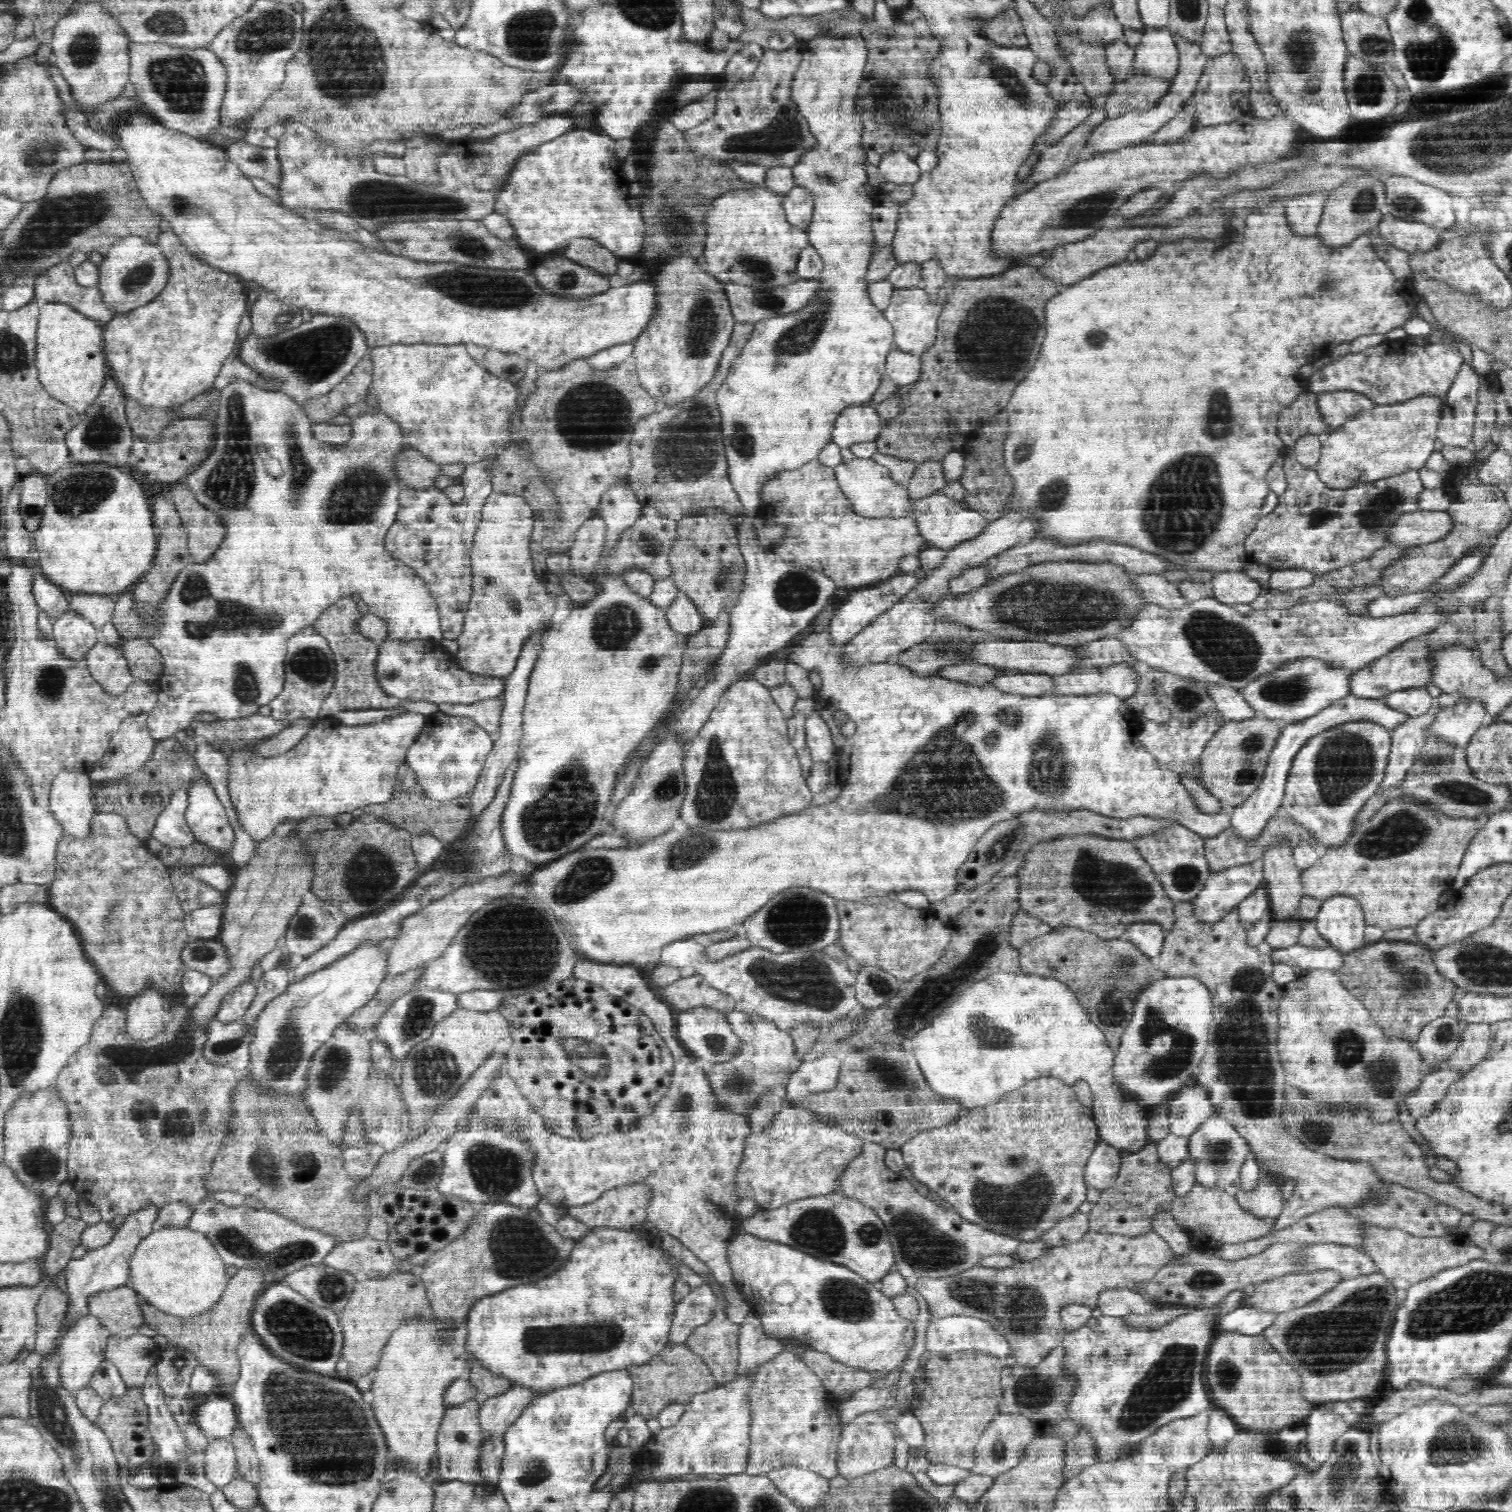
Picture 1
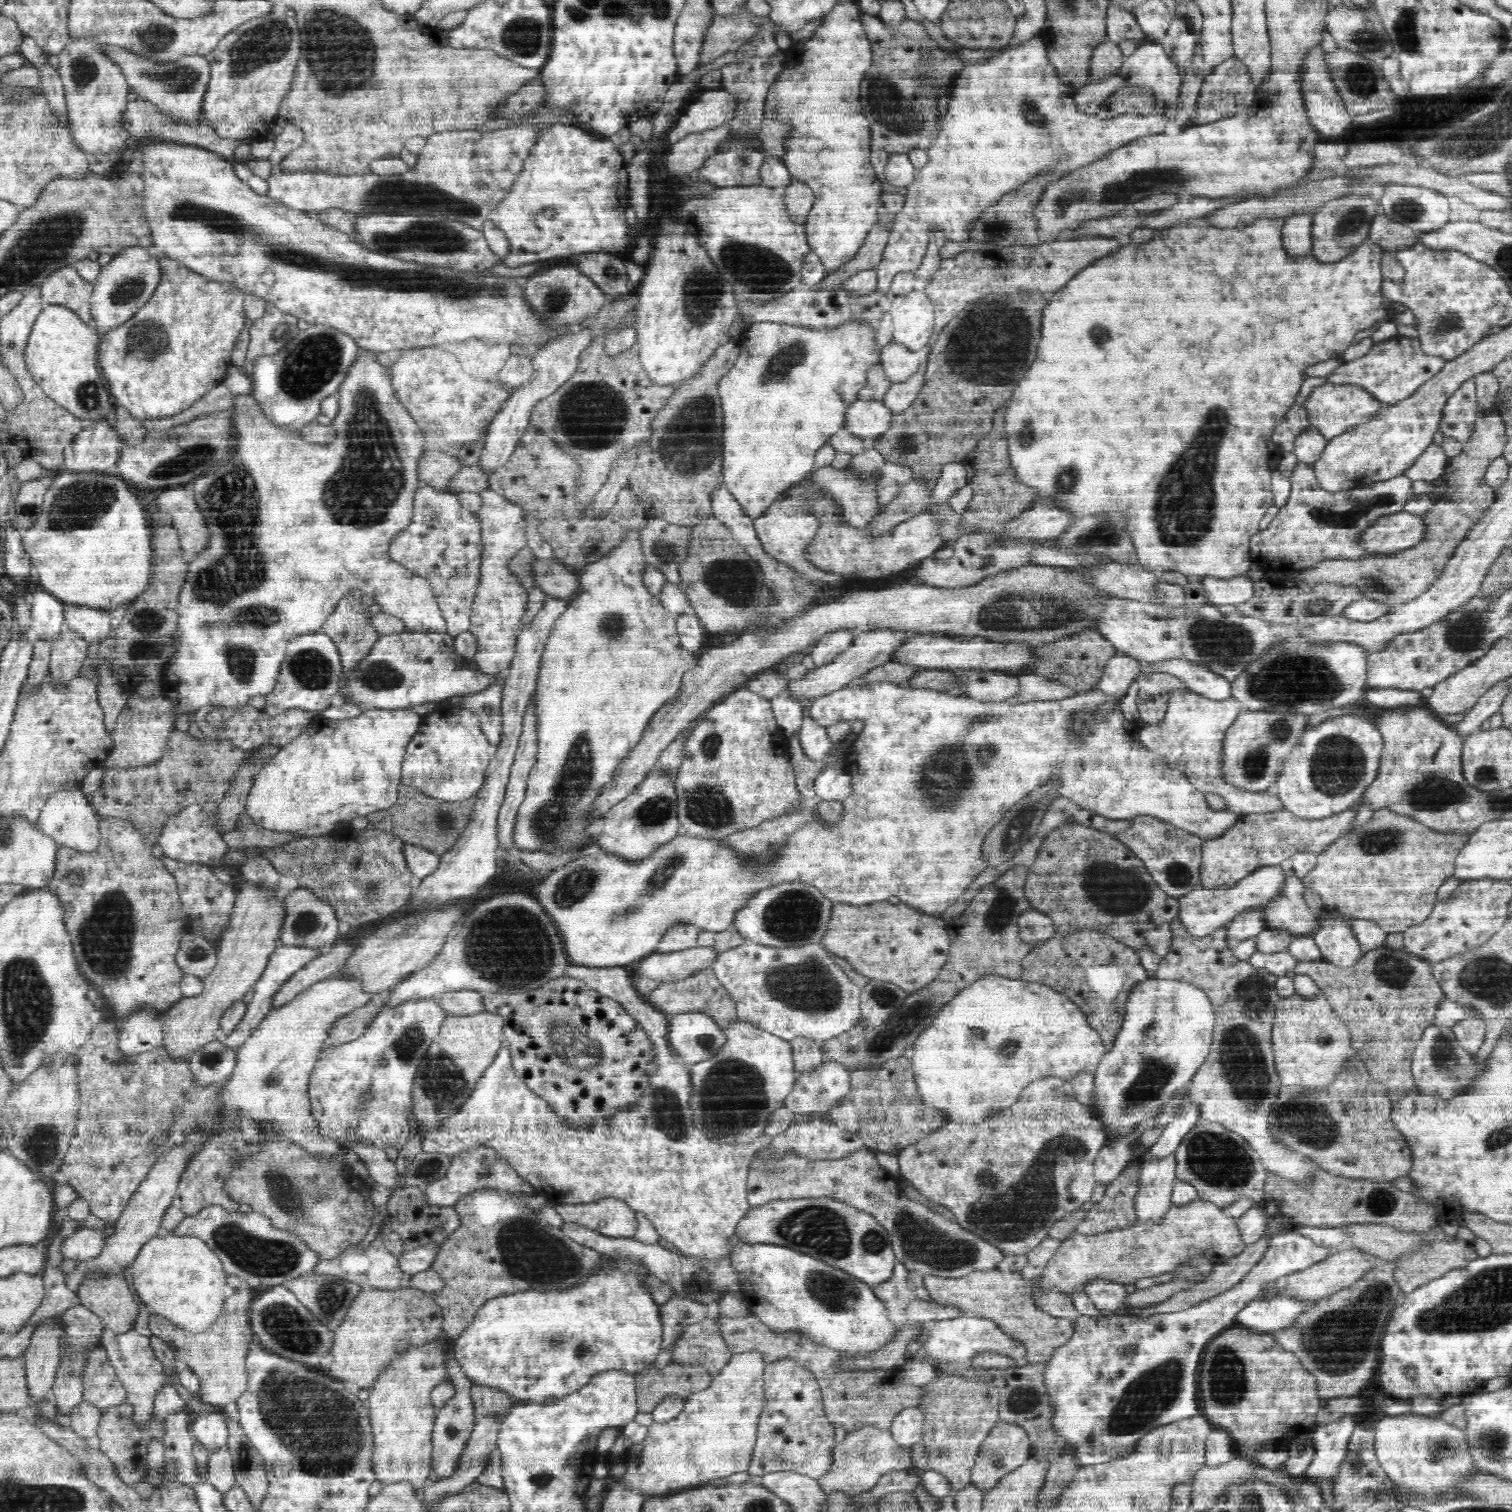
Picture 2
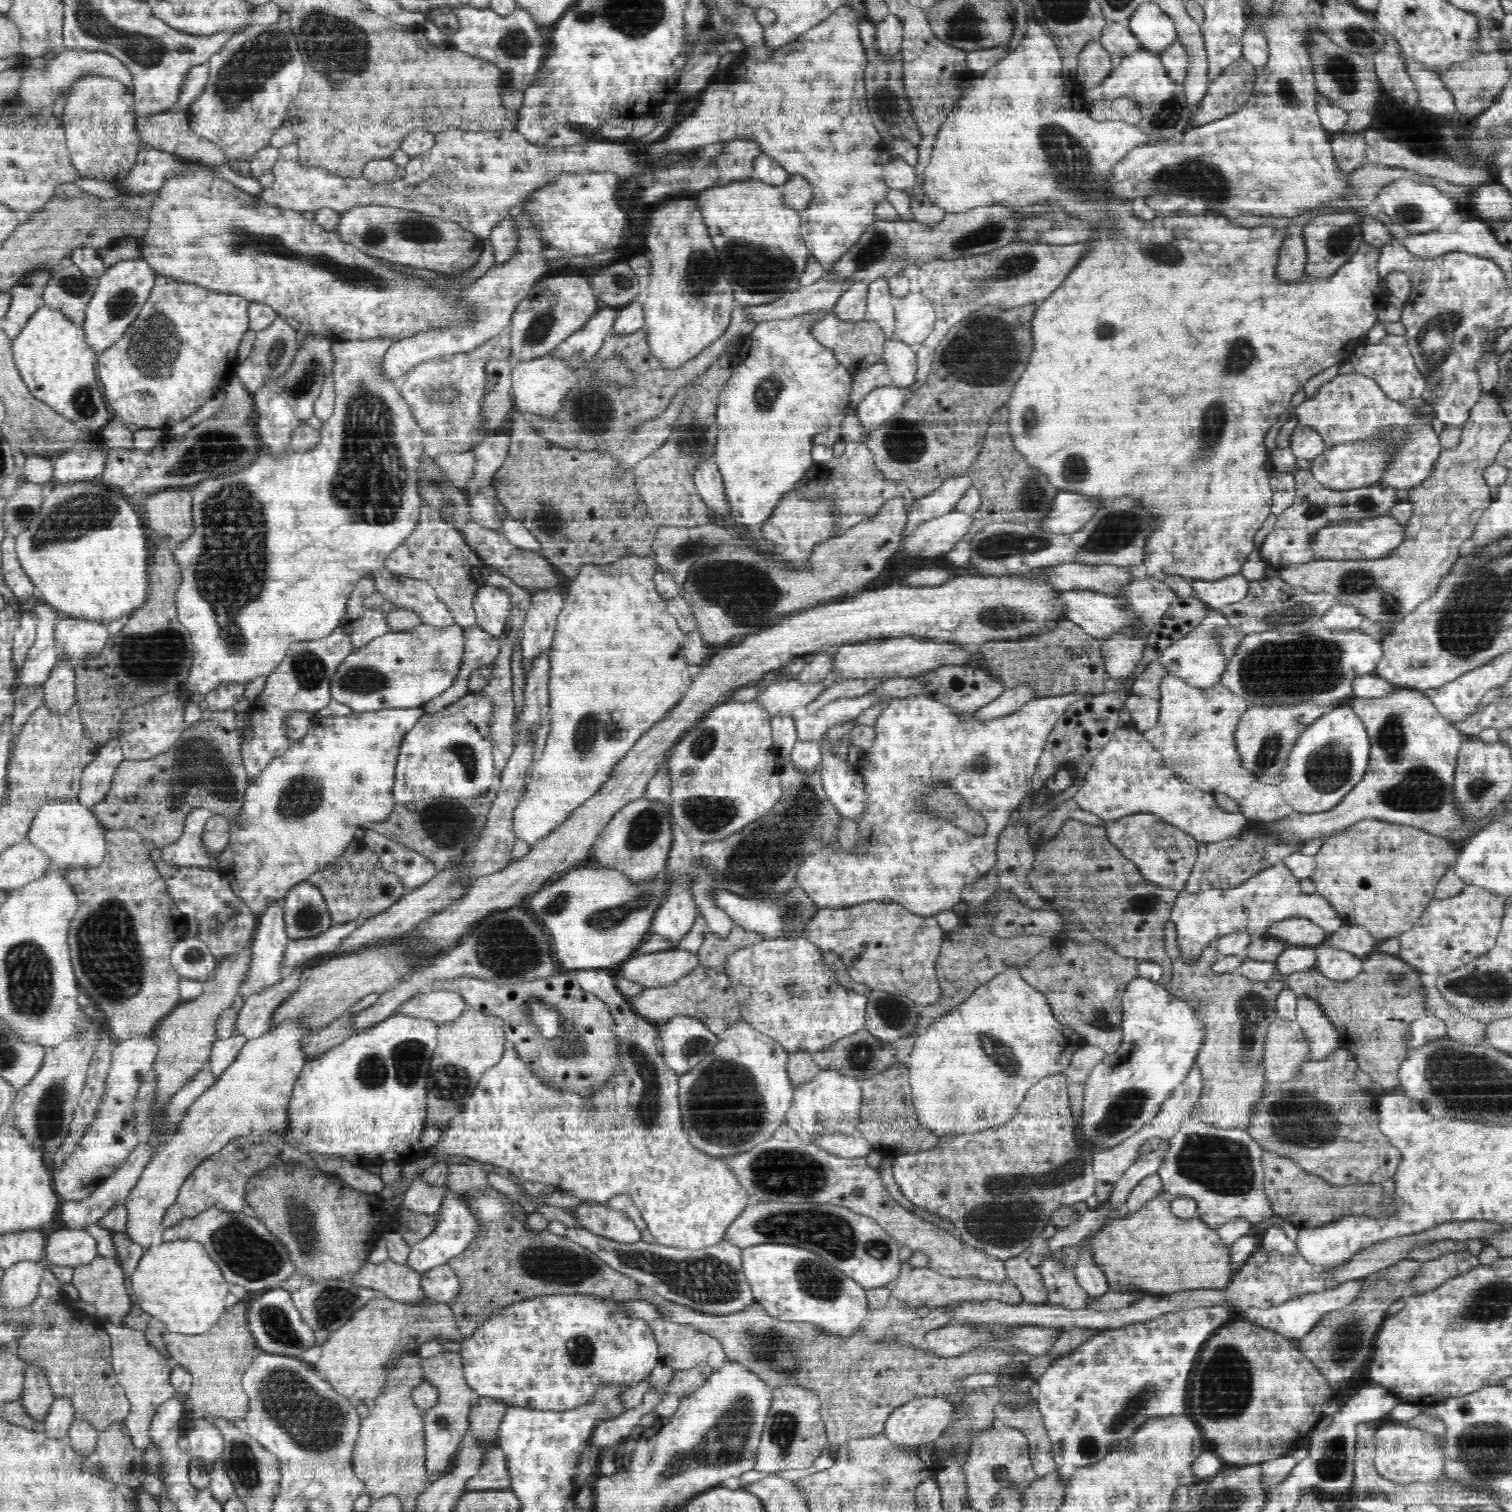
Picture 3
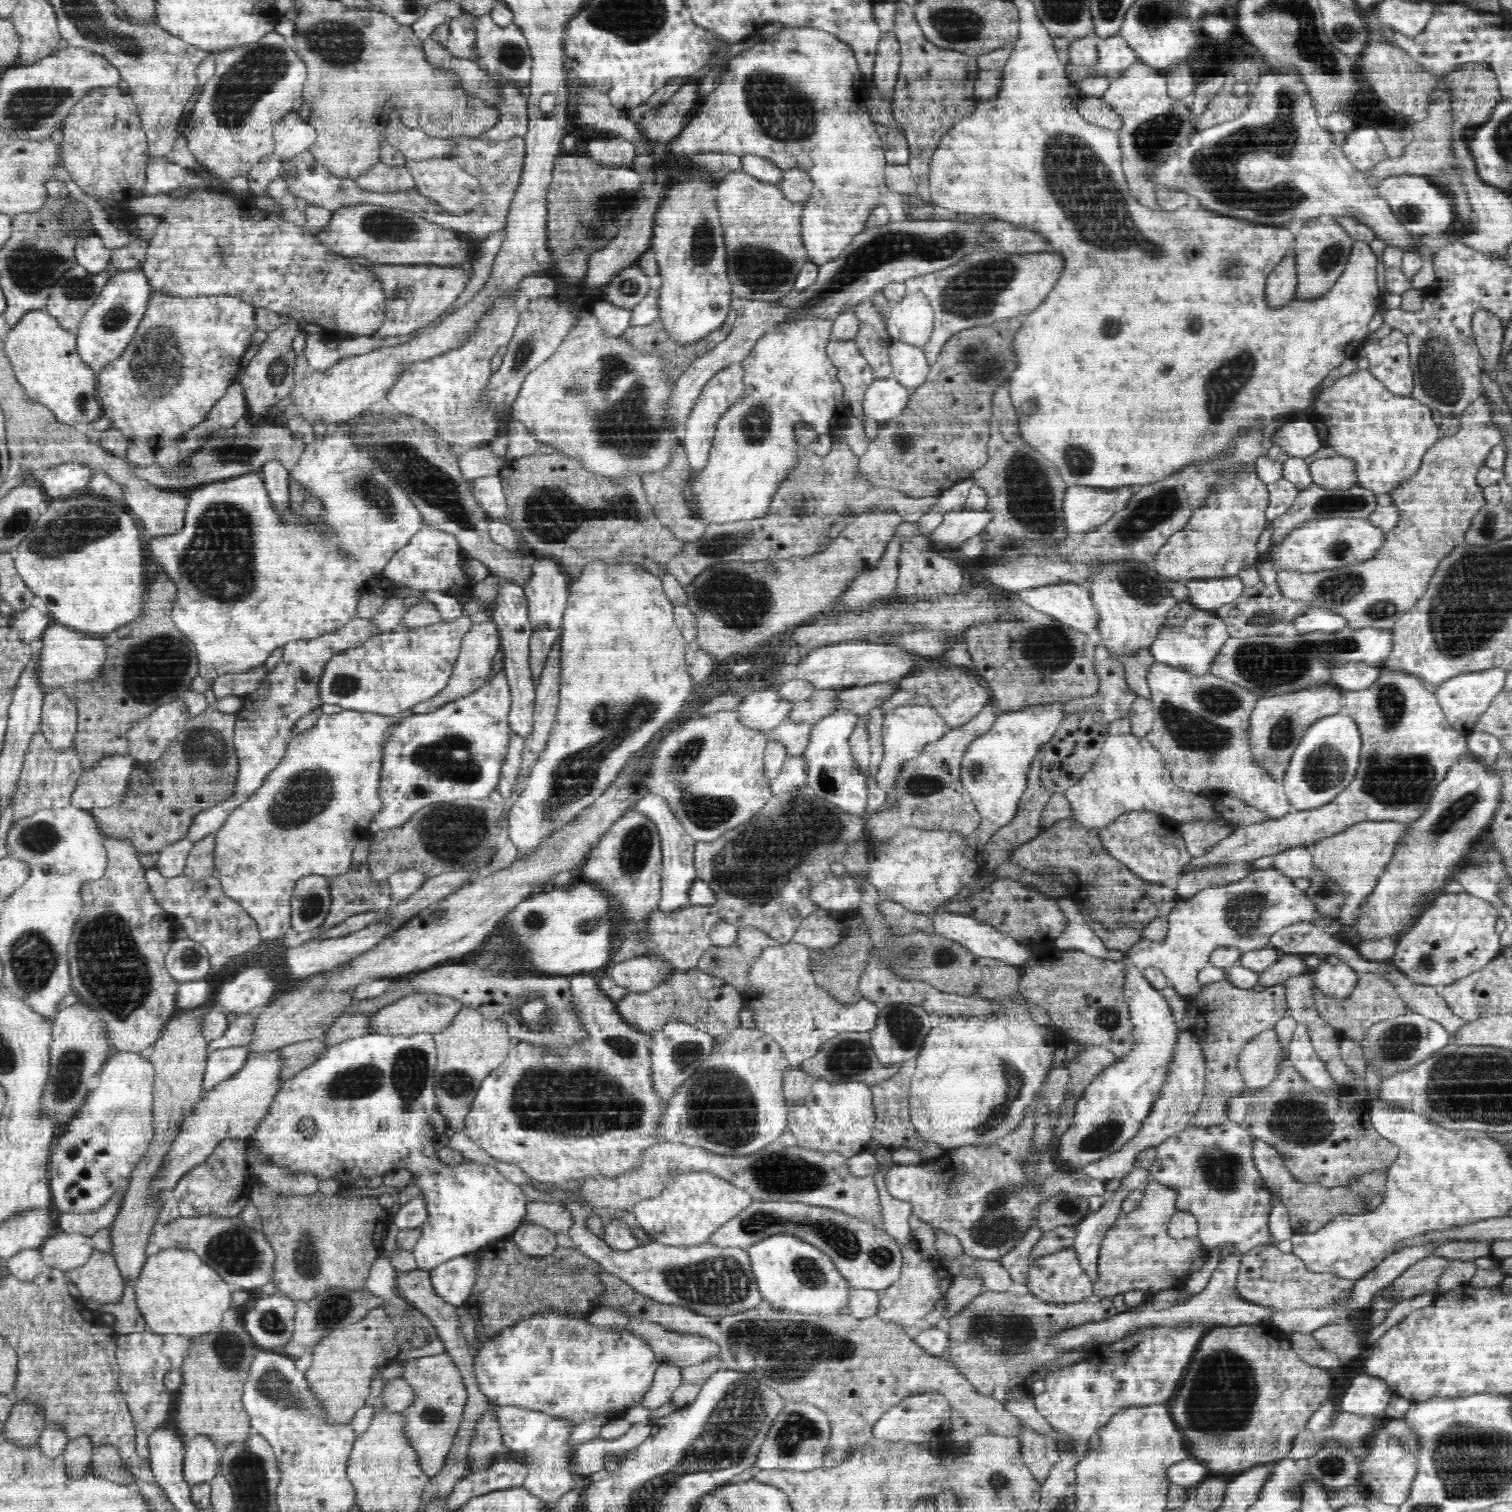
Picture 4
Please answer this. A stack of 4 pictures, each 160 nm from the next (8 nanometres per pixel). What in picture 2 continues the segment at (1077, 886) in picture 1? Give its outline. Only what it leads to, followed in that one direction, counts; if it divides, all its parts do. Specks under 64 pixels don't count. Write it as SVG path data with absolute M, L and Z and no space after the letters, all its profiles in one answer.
M1079 824L1068 825L1065 827L1057 828L1047 834L1036 852L1034 862L1028 867L1028 874L1024 886L1024 894L1026 902L1034 910L1044 913L1049 919L1052 919L1054 926L1056 927L1057 934L1066 934L1066 932L1072 932L1072 930L1078 930L1078 928L1088 928L1102 932L1111 936L1113 939L1121 941L1125 945L1138 949L1142 944L1151 944L1151 947L1161 956L1164 956L1168 952L1168 948L1171 944L1171 922L1179 916L1179 900L1177 897L1171 897L1166 894L1157 884L1154 882L1152 875L1145 867L1144 861L1136 856L1136 853L1131 848L1124 844L1119 838L1114 835L1100 832L1093 828L1088 828Z

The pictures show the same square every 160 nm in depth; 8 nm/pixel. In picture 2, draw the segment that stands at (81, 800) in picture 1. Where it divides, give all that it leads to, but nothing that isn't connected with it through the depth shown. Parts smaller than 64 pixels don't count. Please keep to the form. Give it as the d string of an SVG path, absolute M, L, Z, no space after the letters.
M80 786L77 788L60 788L52 792L39 814L39 827L50 835L58 846L71 846L76 850L92 852L101 840L99 818L95 808L90 804L89 796Z

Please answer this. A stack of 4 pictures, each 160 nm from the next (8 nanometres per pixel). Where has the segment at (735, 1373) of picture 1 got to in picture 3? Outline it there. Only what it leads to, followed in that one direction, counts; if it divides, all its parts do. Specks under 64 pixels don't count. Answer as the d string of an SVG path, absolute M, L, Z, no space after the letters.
M654 1321L650 1325L659 1344L660 1362L674 1371L688 1370L700 1364L706 1364L713 1371L717 1371L727 1362L727 1356L720 1340L691 1324Z

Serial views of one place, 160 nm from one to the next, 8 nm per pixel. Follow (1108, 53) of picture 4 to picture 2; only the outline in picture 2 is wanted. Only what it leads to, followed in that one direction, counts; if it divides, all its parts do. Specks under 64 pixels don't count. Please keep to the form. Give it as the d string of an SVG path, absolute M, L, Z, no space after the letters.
M1111 2L1107 8L1107 36L1110 40L1119 43L1130 39L1141 42L1146 34L1137 21L1132 8L1124 8L1119 2Z

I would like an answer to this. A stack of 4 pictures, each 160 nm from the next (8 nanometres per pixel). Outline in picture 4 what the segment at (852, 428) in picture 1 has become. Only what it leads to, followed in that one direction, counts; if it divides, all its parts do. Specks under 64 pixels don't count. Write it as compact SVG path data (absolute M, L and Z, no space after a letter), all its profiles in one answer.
M896 379L874 380L864 393L862 412L867 419L882 424L900 416L908 401L909 390Z

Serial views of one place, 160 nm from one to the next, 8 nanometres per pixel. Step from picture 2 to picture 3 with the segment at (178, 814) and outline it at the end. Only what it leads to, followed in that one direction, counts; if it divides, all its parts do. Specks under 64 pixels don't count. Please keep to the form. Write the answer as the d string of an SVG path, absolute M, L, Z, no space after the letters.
M192 809L186 816L182 834L161 848L161 859L178 866L219 870L221 852L206 846L203 829L210 816L207 810Z

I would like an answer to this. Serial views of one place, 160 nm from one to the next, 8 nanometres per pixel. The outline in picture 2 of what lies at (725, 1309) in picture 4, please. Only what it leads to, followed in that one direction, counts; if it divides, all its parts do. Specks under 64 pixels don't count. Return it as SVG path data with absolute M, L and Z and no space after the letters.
M564 1222L561 1229L565 1236L572 1238L574 1241L588 1248L593 1248L599 1253L603 1252L607 1256L612 1256L612 1254L615 1254L615 1256L629 1254L629 1256L643 1260L653 1276L667 1282L676 1291L676 1295L678 1296L685 1296L686 1298L693 1298L704 1304L710 1303L714 1305L716 1300L720 1298L720 1292L724 1288L731 1288L734 1292L738 1292L738 1277L732 1271L729 1257L726 1257L717 1265L712 1265L712 1263L698 1261L698 1259L686 1255L678 1255L659 1244L642 1244L633 1240L632 1237L603 1236L597 1231L576 1222Z

